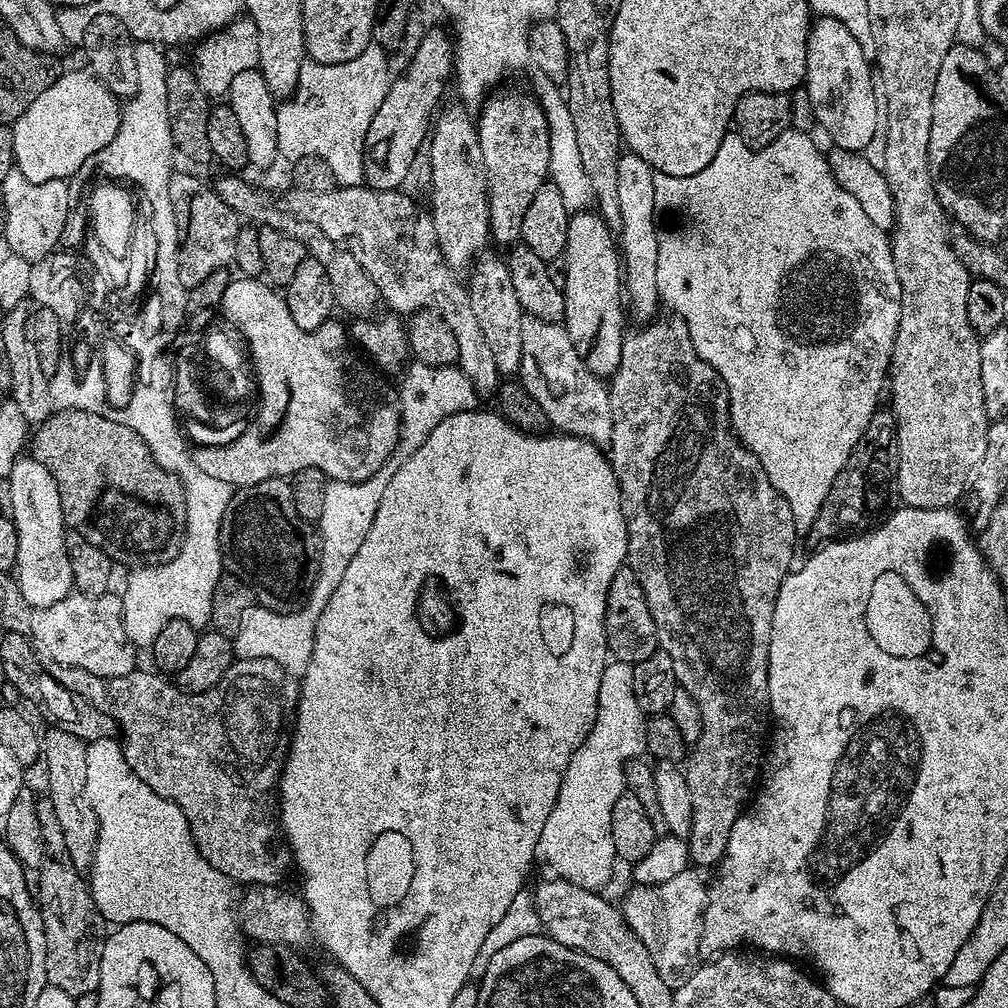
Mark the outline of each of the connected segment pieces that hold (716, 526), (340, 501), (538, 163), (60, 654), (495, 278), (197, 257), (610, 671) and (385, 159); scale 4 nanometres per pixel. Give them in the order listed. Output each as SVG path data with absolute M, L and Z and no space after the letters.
M660 314L636 331L640 332L634 333L633 336L632 333L625 335L622 342L622 362L618 362L618 370L607 381L610 418L614 418L614 430L610 434L610 442L606 445L606 455L612 461L612 469L618 478L622 514L626 518L627 567L632 568L634 574L638 574L638 582L642 582L642 590L646 594L646 606L650 606L650 614L654 618L659 651L670 654L674 662L677 685L684 688L686 694L694 698L694 702L698 702L698 710L702 714L702 734L696 739L687 757L688 768L683 769L686 786L690 786L690 806L694 810L690 834L686 841L691 863L697 869L712 870L724 857L726 842L730 842L730 830L734 830L734 822L740 817L741 812L745 811L762 772L760 751L764 748L764 731L768 728L768 720L770 724L768 655L772 619L778 590L794 564L792 555L796 552L798 533L794 512L790 510L790 502L786 502L786 498L782 498L782 494L774 490L770 478L766 478L766 470L762 470L762 462L758 462L756 455L733 432L728 387L724 385L718 370L707 364L698 354L698 350L694 350L694 342L690 342L690 334L686 330L684 320L675 314Z
M419 362L409 363L404 372L404 381L400 384L400 437L389 454L388 461L376 469L376 473L365 480L353 482L349 479L329 479L326 486L326 498L322 498L322 518L318 522L318 543L320 555L316 570L316 580L307 593L304 605L295 610L281 614L269 612L267 608L254 607L242 622L232 640L233 653L239 659L270 658L282 666L292 676L303 677L310 666L310 654L314 650L314 634L318 626L318 618L322 610L326 610L326 602L330 602L330 594L338 590L338 582L342 582L342 574L346 574L346 566L350 566L350 558L358 554L358 546L370 534L370 526L374 522L374 514L378 514L378 502L382 502L382 493L390 486L390 478L430 438L430 430L442 422L442 418L450 418L450 414L471 412L477 407L478 394L466 378L466 374L458 366L430 366Z
M503 88L479 105L480 120L478 116L475 126L488 179L488 231L493 241L512 246L520 240L526 206L530 206L538 186L549 179L550 134L546 114L535 95Z
M109 590L102 596L87 596L73 591L66 598L54 602L54 606L31 609L27 637L41 661L60 664L61 669L86 670L102 678L122 678L137 671L137 649L126 634L122 599L114 593Z
M485 250L473 259L470 265L471 272L472 277L466 280L470 306L474 309L482 335L490 345L494 366L498 366L501 377L515 377L520 371L522 362L522 322L525 314L518 302L514 282L510 282L508 261L501 253L499 256L496 252Z
M173 171L170 178L170 202L174 206L176 221L182 233L180 238L180 249L178 250L178 278L182 278L182 286L191 290L198 286L198 282L204 281L214 270L228 268L234 258L234 242L238 242L238 230L242 226L241 218L222 202L222 198L216 193L211 183L203 184L196 176L188 172Z
M609 659L602 670L602 682L598 682L598 714L594 718L594 726L590 730L590 734L586 738L586 742L582 742L582 746L578 746L578 750L574 750L574 754L570 758L570 762L566 766L564 771L564 777L562 778L562 786L558 790L558 798L555 804L552 805L550 812L550 818L546 820L546 826L542 828L542 838L538 838L538 844L536 846L535 859L540 860L549 868L553 877L565 880L566 882L574 882L574 886L582 886L586 890L591 892L597 890L604 890L604 887L608 884L608 879L612 876L612 867L618 864L618 857L614 850L614 838L612 837L612 831L610 830L610 814L614 810L614 802L618 802L618 798L622 793L626 791L626 785L624 782L624 765L630 760L643 757L646 749L644 747L644 726L646 723L646 714L638 706L638 698L634 698L634 670L631 664L622 662L621 660Z
M429 27L422 46L407 59L408 66L400 77L389 83L386 98L364 135L363 172L369 188L395 191L404 186L418 150L421 151L429 135L434 108L444 92L446 80L449 81L454 72L453 37L440 28Z

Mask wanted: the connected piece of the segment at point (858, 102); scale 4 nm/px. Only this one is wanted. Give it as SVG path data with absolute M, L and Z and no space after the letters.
M829 16L811 21L802 86L810 94L817 125L828 131L835 147L863 153L864 148L870 146L874 130L882 127L882 104L874 83L874 68L858 38L854 38L842 22Z

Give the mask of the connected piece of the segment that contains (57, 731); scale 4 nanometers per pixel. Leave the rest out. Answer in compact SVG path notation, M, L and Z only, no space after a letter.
M52 726L53 728L43 733L42 736L42 765L48 771L48 792L46 792L46 798L54 806L54 814L58 814L58 826L62 826L62 834L66 838L66 850L70 854L70 862L74 862L74 866L81 874L87 873L91 869L92 863L94 862L94 854L96 853L96 843L98 842L98 818L94 814L94 810L90 806L87 796L85 796L84 791L86 790L86 750L88 749L87 743L85 741L79 740L74 734L70 734L65 728L59 726Z

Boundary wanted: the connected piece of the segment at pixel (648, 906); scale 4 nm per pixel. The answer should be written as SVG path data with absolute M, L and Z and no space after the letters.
M687 870L661 884L636 884L624 896L622 913L630 930L650 950L662 982L674 990L690 978L700 947L700 918L704 914L706 880L696 870Z

